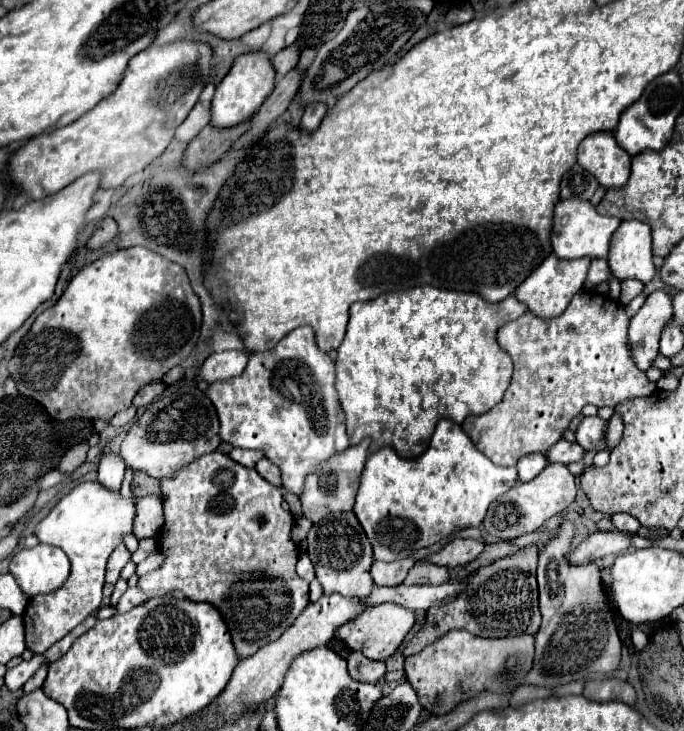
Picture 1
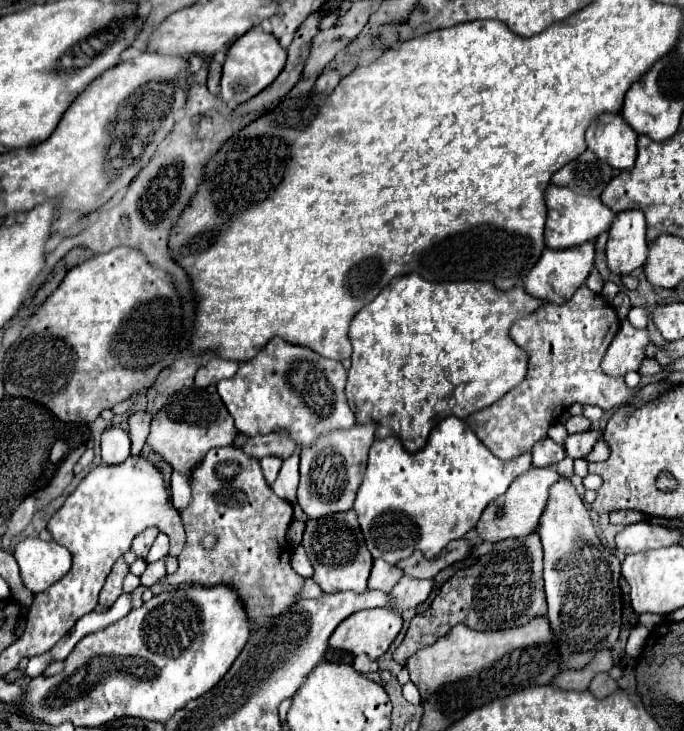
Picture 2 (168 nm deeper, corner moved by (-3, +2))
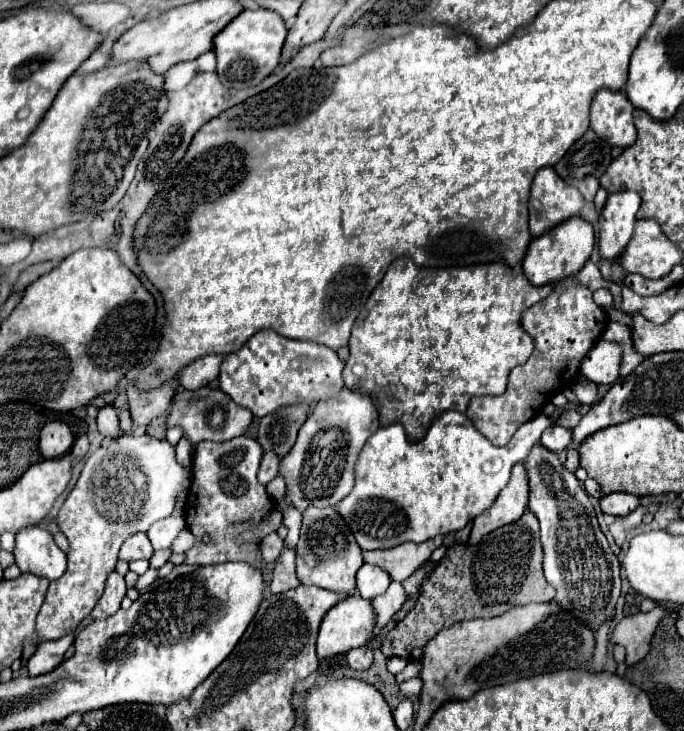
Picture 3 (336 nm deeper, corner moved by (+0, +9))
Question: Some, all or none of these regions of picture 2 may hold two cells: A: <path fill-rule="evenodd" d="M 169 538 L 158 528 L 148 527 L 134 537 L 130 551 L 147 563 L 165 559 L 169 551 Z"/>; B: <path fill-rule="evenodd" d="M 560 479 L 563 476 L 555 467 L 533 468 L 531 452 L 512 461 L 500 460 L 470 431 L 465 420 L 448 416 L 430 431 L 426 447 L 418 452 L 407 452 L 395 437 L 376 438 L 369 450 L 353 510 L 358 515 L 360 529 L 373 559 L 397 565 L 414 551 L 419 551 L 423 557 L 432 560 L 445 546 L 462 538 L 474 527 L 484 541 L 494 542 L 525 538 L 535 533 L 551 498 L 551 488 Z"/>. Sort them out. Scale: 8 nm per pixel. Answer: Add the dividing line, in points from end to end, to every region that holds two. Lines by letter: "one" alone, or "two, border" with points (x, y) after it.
A: two, border (160, 532), (148, 548), (145, 558)
B: two, border (531, 467), (518, 475), (509, 484), (507, 490), (498, 495), (481, 512), (475, 527)

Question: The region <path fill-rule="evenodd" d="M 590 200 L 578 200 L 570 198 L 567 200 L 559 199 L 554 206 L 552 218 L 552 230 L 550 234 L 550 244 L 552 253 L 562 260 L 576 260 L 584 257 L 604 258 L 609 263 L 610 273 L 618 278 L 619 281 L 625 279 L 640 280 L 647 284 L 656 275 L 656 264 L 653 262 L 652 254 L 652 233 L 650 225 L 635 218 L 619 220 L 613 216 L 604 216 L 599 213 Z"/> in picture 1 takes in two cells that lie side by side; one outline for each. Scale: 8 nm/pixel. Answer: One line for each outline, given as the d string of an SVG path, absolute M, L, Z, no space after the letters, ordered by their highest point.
M570 198L559 199L554 206L550 244L552 253L562 260L576 260L588 258L608 258L610 241L621 224L621 220L613 216L604 216L599 213L590 200Z
M635 218L623 220L610 241L610 273L619 281L640 280L647 284L656 275L650 225Z

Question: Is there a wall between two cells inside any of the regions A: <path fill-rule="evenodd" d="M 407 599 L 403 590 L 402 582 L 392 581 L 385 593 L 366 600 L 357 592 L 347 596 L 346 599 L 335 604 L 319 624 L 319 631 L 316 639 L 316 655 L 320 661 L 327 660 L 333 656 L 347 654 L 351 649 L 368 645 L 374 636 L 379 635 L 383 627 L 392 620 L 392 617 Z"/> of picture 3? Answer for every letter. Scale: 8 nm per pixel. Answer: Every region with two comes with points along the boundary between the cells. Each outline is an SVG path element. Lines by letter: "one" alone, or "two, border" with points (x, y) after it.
A: two, border (370, 600), (370, 605), (374, 612), (374, 635)

